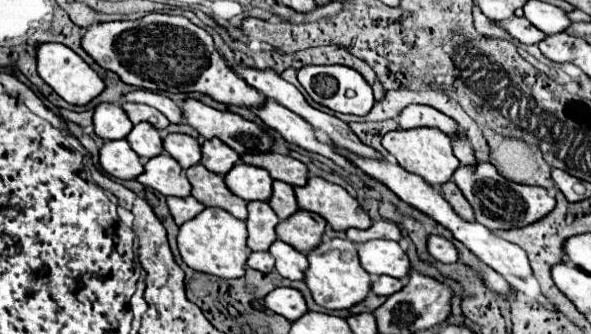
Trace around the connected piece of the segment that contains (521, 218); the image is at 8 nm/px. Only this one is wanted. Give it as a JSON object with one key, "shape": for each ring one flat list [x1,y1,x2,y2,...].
{"shape":[[481,162,477,168,473,168,473,174,465,172,465,168,457,168,453,178,465,194,467,202,473,206,475,220,489,230,511,230,529,226,545,218,555,208,555,198,551,198,545,188,509,184,503,176,497,174,497,170,489,162]]}

